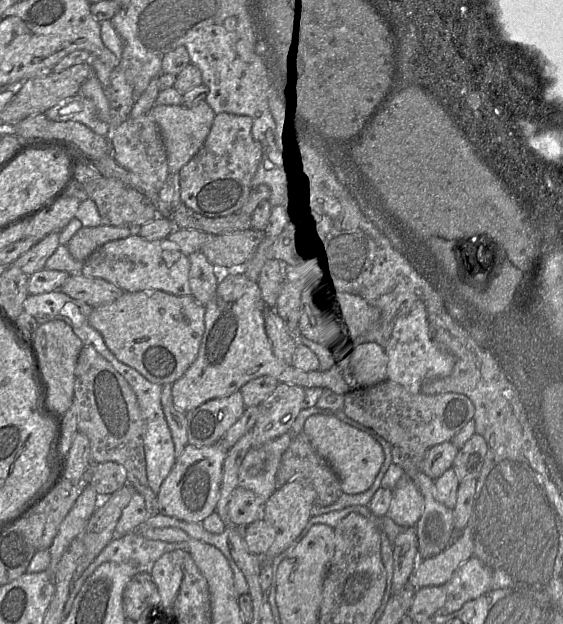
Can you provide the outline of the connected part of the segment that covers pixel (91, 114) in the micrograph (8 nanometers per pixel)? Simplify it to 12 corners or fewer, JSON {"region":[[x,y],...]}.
{"region":[[79,93],[48,109],[56,122],[82,123],[104,137],[109,124]]}

